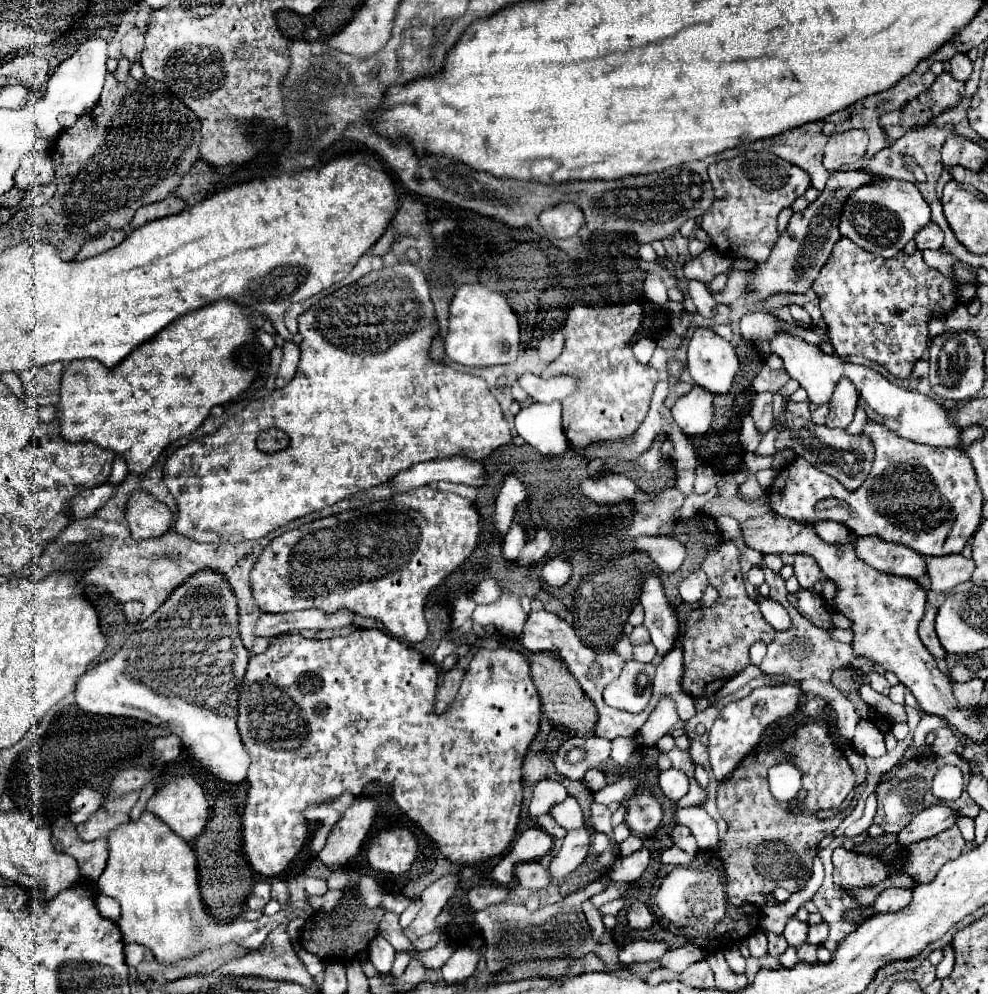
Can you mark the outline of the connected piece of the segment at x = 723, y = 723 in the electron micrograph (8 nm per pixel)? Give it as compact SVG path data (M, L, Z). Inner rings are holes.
M784 684L782 686L764 686L764 688L752 690L746 698L730 702L728 706L724 706L720 710L720 716L716 718L716 722L712 724L712 728L708 732L710 734L710 740L708 740L710 766L712 766L712 774L718 782L722 782L726 776L730 776L730 772L734 772L734 768L738 768L742 758L752 748L758 746L760 736L764 734L764 730L768 726L772 726L780 718L796 712L800 694L802 694L800 686L790 686L790 684L786 684L786 686Z

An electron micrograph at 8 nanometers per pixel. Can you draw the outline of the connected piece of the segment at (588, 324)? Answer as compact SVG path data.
M576 304L574 310L570 310L566 322L566 346L546 368L546 374L556 376L558 372L570 372L580 378L578 390L562 402L564 434L574 448L590 446L598 440L630 436L642 424L650 408L658 372L648 364L640 364L632 354L632 342L640 330L640 320L640 306L586 310L584 304Z

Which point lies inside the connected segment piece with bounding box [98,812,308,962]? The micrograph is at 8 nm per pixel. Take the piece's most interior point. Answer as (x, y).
(152, 872)

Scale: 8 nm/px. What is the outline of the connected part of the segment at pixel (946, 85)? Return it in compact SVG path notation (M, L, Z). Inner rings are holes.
M942 72L936 76L934 84L914 100L908 102L900 112L890 112L882 116L882 128L890 132L890 142L896 136L896 130L892 126L902 126L902 128L912 128L918 124L926 124L932 116L940 114L944 108L950 108L960 102L964 96L964 82L958 82L952 78L950 72Z

